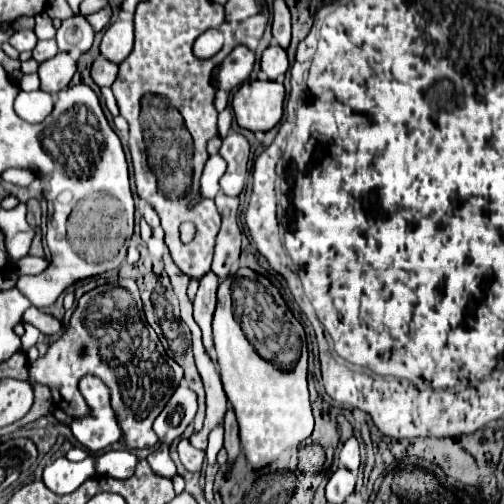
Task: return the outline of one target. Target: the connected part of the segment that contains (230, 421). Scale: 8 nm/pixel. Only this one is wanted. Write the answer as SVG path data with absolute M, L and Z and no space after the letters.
M232 408L226 412L224 418L224 448L228 450L228 464L232 466L234 460L240 454L240 440L238 440L238 426L236 426L236 418Z

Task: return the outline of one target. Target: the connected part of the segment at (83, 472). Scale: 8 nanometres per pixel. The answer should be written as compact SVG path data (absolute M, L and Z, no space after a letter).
M60 456L52 464L48 464L42 472L42 482L54 494L70 494L76 490L86 478L94 476L94 460L86 458L82 462L70 462L68 458Z

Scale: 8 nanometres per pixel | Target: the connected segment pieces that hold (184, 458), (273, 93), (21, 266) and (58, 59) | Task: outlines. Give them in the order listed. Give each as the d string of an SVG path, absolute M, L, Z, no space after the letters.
M182 438L177 446L179 459L186 470L200 472L202 470L202 450L194 448L188 438Z
M270 80L244 82L232 98L236 124L250 132L268 132L282 118L284 86Z
M24 256L20 258L14 268L16 268L16 274L40 274L42 270L48 268L48 260L46 258L36 258L36 256Z
M58 52L54 58L40 64L40 68L38 68L40 88L44 92L56 94L58 90L62 90L70 84L74 72L76 72L76 60L66 52Z

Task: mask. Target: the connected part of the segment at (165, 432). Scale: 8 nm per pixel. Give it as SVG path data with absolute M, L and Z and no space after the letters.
M178 386L168 404L164 406L164 410L154 420L154 432L158 434L160 444L170 446L170 442L178 438L194 420L196 410L196 392L186 386Z

